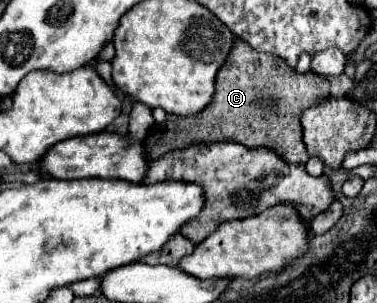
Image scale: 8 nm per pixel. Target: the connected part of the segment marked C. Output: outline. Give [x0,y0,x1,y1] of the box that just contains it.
[144,40,330,164]

